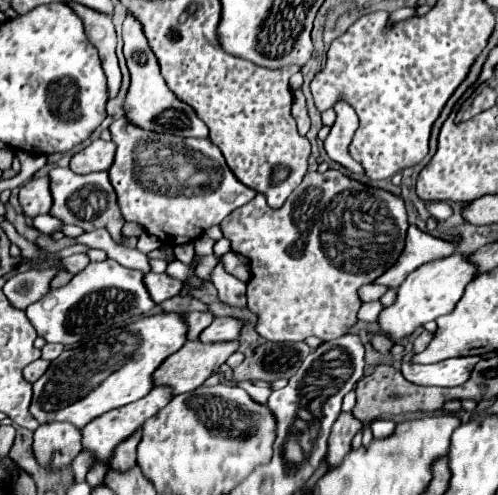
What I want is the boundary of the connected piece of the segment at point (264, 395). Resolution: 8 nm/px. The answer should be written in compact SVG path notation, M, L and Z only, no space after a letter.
M241 381L237 383L237 386L243 388L251 398L261 404L265 404L271 394L271 389L266 387L257 387L250 381Z

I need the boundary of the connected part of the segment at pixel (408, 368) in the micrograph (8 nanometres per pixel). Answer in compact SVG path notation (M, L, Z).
M454 357L454 359L432 363L432 365L416 365L416 363L404 361L400 369L402 369L402 375L414 385L452 387L452 385L466 383L476 361L478 357Z

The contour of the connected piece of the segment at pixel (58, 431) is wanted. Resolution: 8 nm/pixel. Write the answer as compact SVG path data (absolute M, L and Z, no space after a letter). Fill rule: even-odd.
M46 423L34 431L34 455L42 465L68 465L82 451L82 435L72 423Z

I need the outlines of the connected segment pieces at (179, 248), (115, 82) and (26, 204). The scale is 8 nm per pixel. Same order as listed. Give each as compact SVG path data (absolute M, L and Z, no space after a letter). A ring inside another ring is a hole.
M188 243L188 245L176 245L172 251L174 251L178 261L182 261L184 265L192 265L192 261L194 261L194 245L192 243Z
M68 3L68 5L80 15L88 41L98 49L102 69L108 79L108 97L114 99L120 91L122 75L120 75L118 59L116 59L116 31L114 31L112 19L104 13L92 11L78 3Z
M34 177L20 187L20 205L24 215L36 217L40 213L48 213L52 205L50 195L50 179L48 177Z

